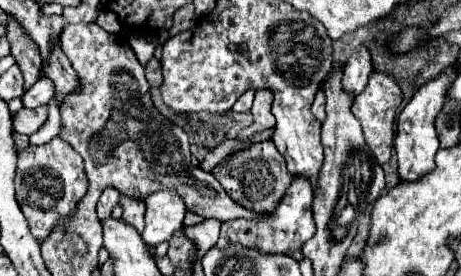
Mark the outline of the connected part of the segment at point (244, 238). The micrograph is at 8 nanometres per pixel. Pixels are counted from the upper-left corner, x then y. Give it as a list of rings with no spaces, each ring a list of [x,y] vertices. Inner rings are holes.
[[[294,177],[292,185],[288,187],[286,195],[282,197],[280,205],[264,215],[262,219],[234,219],[222,223],[220,239],[216,243],[218,249],[226,249],[230,245],[246,245],[246,247],[256,247],[264,255],[276,255],[276,253],[292,253],[300,251],[306,239],[314,235],[314,215],[312,215],[312,187],[304,177]]]

